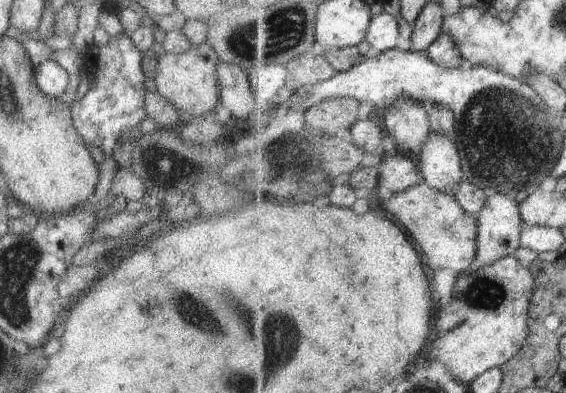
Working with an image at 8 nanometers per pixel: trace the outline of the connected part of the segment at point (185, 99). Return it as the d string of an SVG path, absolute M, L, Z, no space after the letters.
M203 41L178 55L165 53L156 59L153 84L156 91L176 108L185 120L191 113L203 116L219 106L215 51Z

